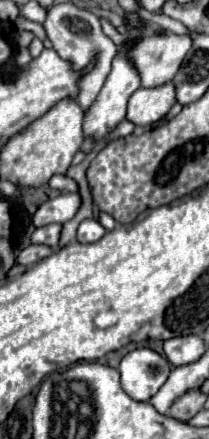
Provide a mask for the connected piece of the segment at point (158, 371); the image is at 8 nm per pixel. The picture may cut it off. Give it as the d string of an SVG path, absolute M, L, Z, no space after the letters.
M136 348L120 360L120 384L122 390L134 400L148 400L152 392L160 390L160 384L168 380L170 364L164 356L150 348Z

